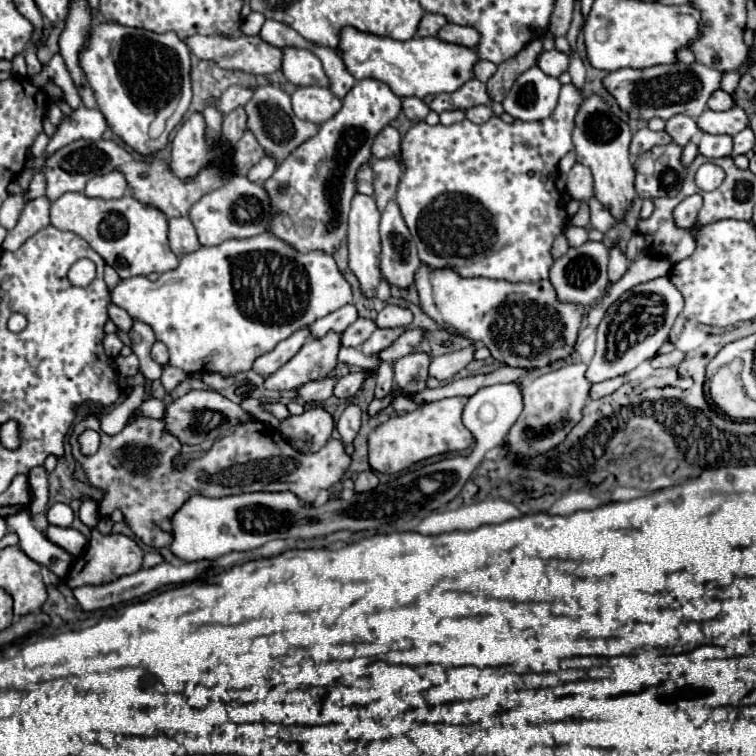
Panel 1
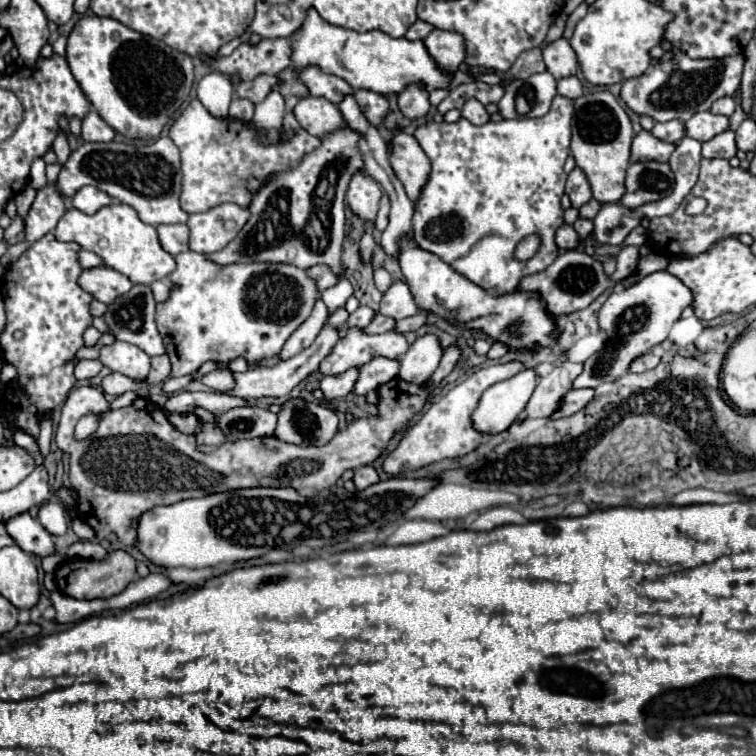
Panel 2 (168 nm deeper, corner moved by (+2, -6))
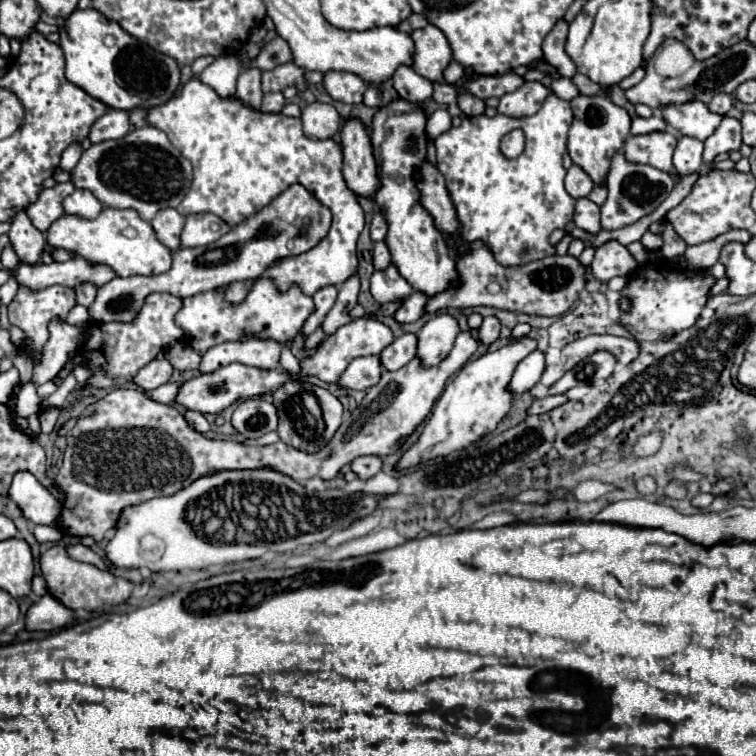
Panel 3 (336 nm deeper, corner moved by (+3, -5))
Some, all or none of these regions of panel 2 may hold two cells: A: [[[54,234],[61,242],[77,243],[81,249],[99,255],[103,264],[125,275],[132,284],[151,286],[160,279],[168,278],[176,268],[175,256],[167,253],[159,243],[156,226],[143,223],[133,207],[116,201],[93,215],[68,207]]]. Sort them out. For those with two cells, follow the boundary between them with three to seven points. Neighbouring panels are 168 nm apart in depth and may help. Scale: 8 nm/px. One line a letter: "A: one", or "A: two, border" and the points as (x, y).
A: one

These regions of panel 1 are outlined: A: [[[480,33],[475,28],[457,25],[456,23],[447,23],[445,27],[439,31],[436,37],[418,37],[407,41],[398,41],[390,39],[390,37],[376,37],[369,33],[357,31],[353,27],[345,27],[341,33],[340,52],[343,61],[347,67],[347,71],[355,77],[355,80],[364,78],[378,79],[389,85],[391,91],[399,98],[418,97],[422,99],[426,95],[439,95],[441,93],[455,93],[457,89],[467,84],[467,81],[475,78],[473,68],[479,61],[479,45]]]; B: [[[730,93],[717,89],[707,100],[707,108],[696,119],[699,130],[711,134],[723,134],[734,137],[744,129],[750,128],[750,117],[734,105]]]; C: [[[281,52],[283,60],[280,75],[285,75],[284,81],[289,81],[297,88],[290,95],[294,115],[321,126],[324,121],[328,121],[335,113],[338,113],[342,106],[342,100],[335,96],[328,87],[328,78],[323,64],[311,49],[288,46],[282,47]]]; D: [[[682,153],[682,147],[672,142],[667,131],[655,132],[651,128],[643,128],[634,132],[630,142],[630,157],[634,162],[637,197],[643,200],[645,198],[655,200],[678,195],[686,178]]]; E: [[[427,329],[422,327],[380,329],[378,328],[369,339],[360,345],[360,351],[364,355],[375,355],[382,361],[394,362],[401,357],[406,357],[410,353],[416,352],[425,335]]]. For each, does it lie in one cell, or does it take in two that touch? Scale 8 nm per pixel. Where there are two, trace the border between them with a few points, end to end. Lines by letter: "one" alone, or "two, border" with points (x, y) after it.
A: two, border (436, 37), (448, 42), (464, 46), (474, 46), (476, 48)
B: two, border (734, 106), (720, 111), (707, 108)
C: two, border (296, 86), (318, 84), (327, 87)
D: two, border (672, 142), (657, 144), (640, 154), (633, 161)
E: two, border (405, 329), (392, 343), (378, 354)

